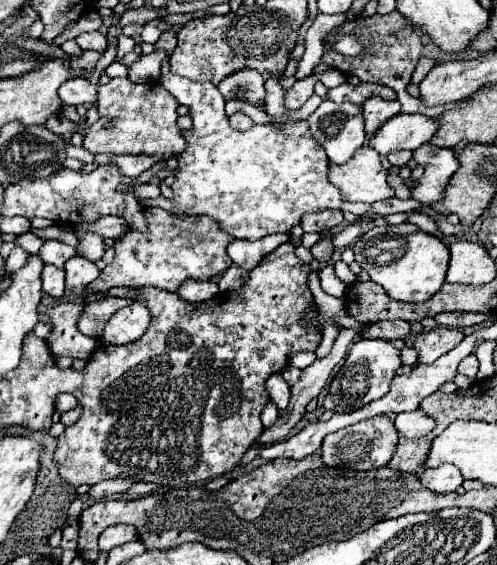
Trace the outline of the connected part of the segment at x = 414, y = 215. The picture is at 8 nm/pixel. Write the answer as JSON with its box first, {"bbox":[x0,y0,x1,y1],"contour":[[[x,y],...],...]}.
{"bbox":[407,212,445,240],"contour":[[[409,212],[407,214],[407,222],[413,222],[415,226],[419,226],[423,232],[427,232],[427,234],[437,234],[437,236],[441,236],[441,240],[445,240],[443,238],[443,234],[439,232],[439,228],[437,228],[437,224],[427,216],[427,214],[423,214],[423,212]]]}

